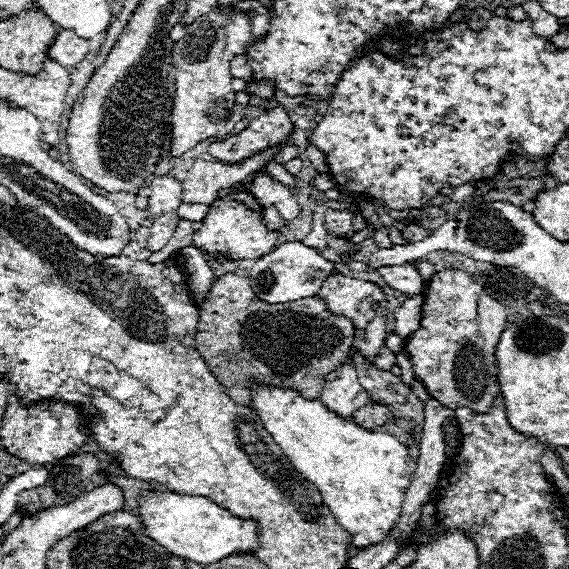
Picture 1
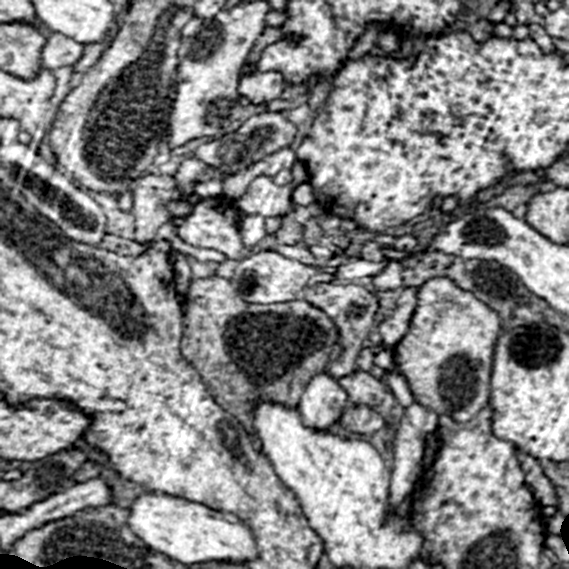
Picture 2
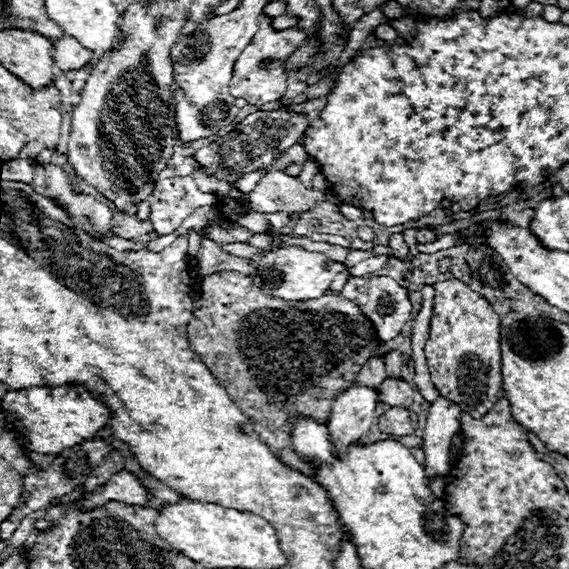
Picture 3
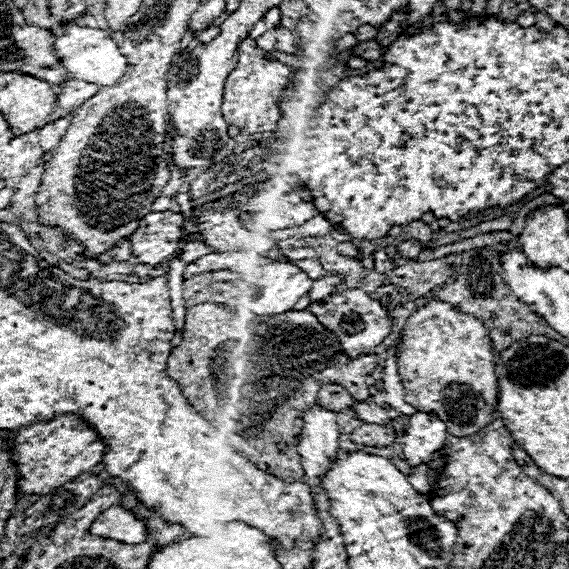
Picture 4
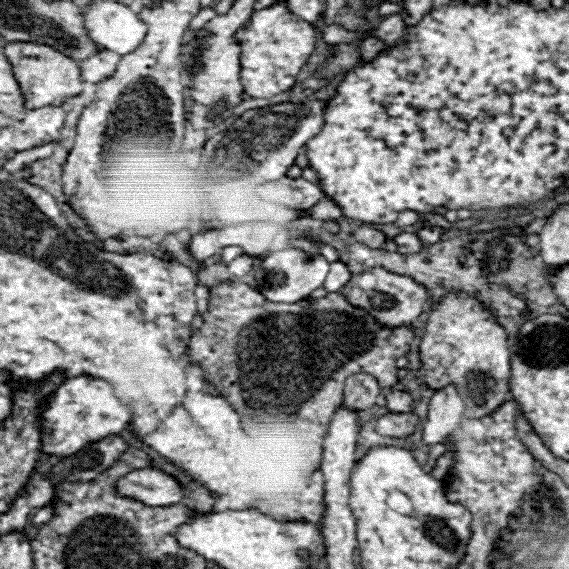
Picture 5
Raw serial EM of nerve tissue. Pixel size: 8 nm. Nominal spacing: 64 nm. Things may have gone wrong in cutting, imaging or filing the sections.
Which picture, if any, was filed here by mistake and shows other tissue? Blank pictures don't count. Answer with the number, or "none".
none

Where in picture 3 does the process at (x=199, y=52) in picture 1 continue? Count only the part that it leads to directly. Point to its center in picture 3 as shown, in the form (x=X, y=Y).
(x=204, y=61)

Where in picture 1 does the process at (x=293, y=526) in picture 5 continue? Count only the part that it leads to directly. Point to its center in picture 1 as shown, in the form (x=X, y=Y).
(x=196, y=529)

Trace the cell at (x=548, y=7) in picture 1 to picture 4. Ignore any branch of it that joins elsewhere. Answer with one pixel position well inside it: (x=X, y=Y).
(x=561, y=0)

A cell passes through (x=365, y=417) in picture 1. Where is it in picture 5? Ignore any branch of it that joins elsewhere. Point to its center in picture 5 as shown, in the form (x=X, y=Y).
(x=392, y=425)

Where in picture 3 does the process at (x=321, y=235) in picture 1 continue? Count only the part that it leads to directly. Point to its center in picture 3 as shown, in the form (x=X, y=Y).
(x=336, y=254)

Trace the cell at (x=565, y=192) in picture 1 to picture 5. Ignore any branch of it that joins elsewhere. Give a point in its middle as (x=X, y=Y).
(x=566, y=239)

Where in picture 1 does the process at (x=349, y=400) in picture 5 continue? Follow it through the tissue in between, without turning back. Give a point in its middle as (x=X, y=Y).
(x=366, y=305)

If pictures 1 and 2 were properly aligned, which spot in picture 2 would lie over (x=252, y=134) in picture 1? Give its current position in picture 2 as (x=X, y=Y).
(x=246, y=136)

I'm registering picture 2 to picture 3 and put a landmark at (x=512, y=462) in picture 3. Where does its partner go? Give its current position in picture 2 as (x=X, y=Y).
(x=486, y=469)

